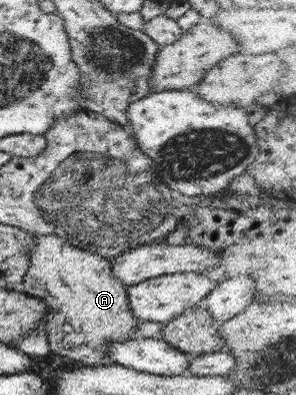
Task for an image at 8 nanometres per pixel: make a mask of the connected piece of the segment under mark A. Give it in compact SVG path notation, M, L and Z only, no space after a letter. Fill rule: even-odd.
M33 233L33 247L28 253L28 269L22 277L22 293L36 297L38 300L45 302L47 304L47 320L51 323L44 328L48 336L49 341L49 352L58 354L60 356L66 356L68 360L74 360L76 362L82 362L85 366L91 366L92 364L113 364L107 357L107 346L109 342L122 342L123 340L130 340L137 338L135 328L139 324L139 320L133 315L131 308L129 307L129 302L127 299L127 286L121 283L114 275L112 275L112 270L110 270L110 259L100 257L99 255L91 254L91 252L86 252L72 246L70 243L66 242L63 238L56 236L55 234L35 234Z

